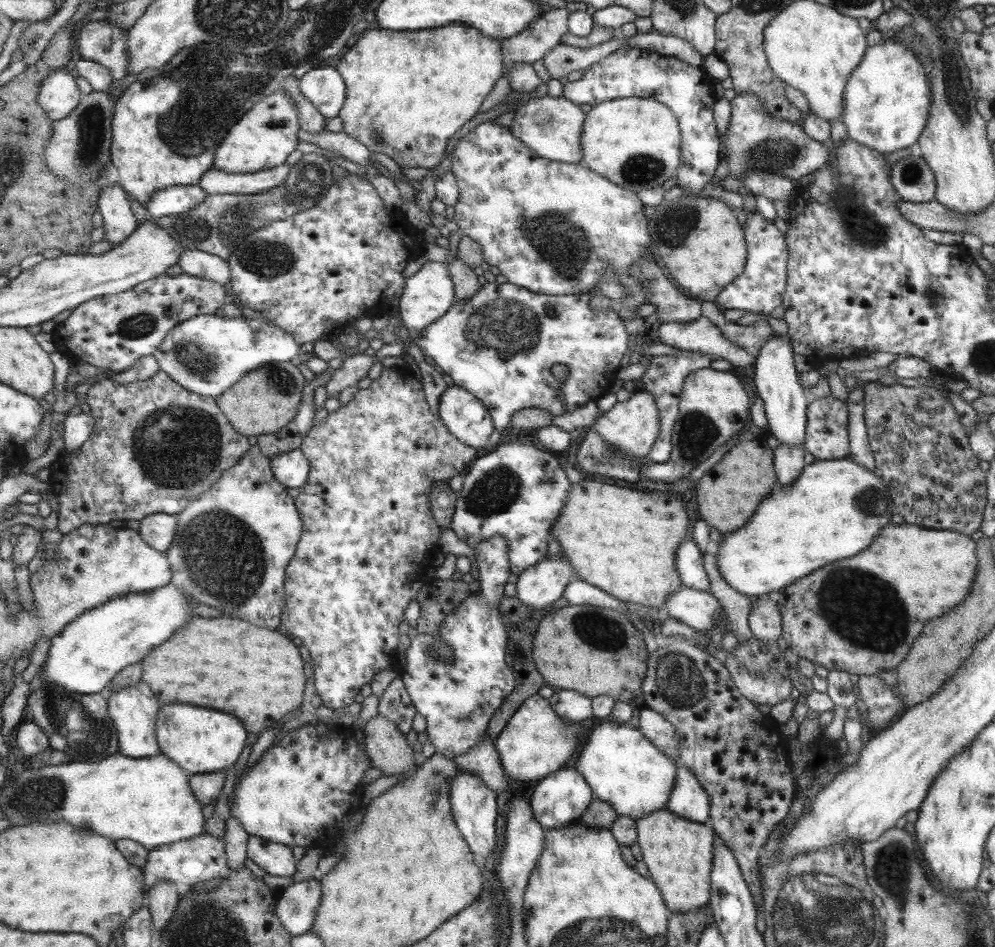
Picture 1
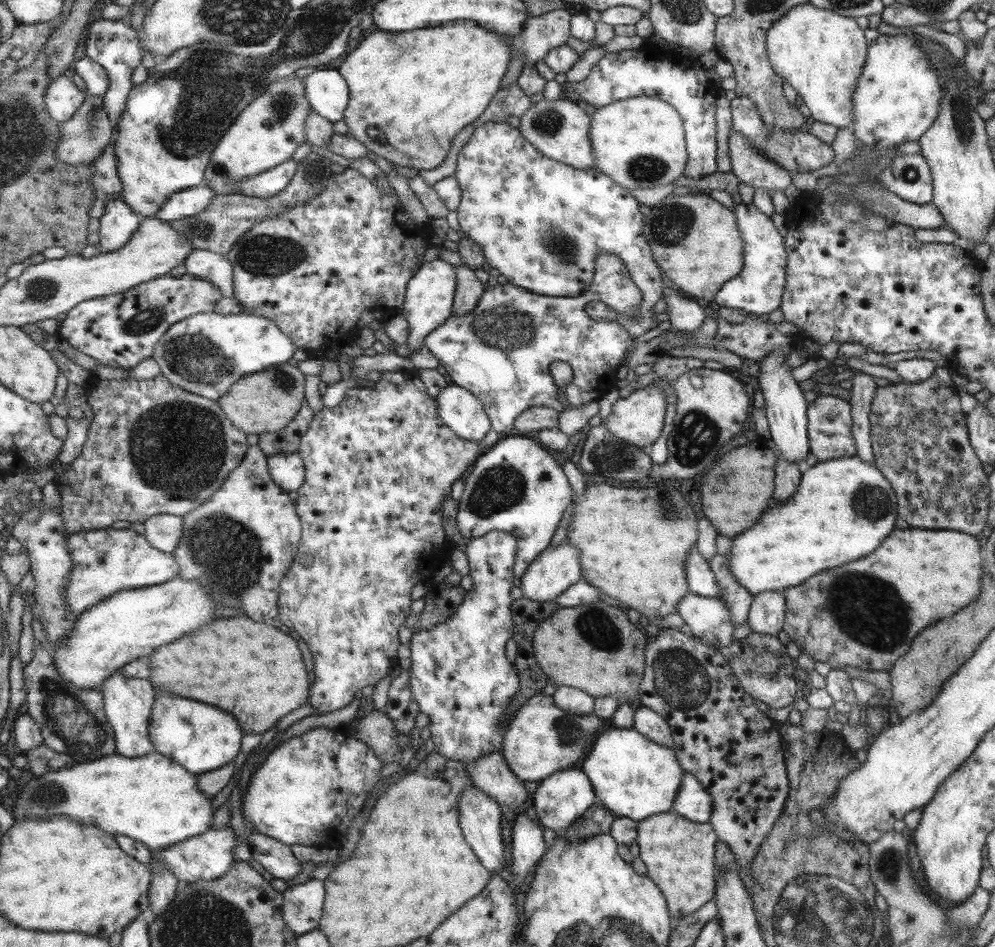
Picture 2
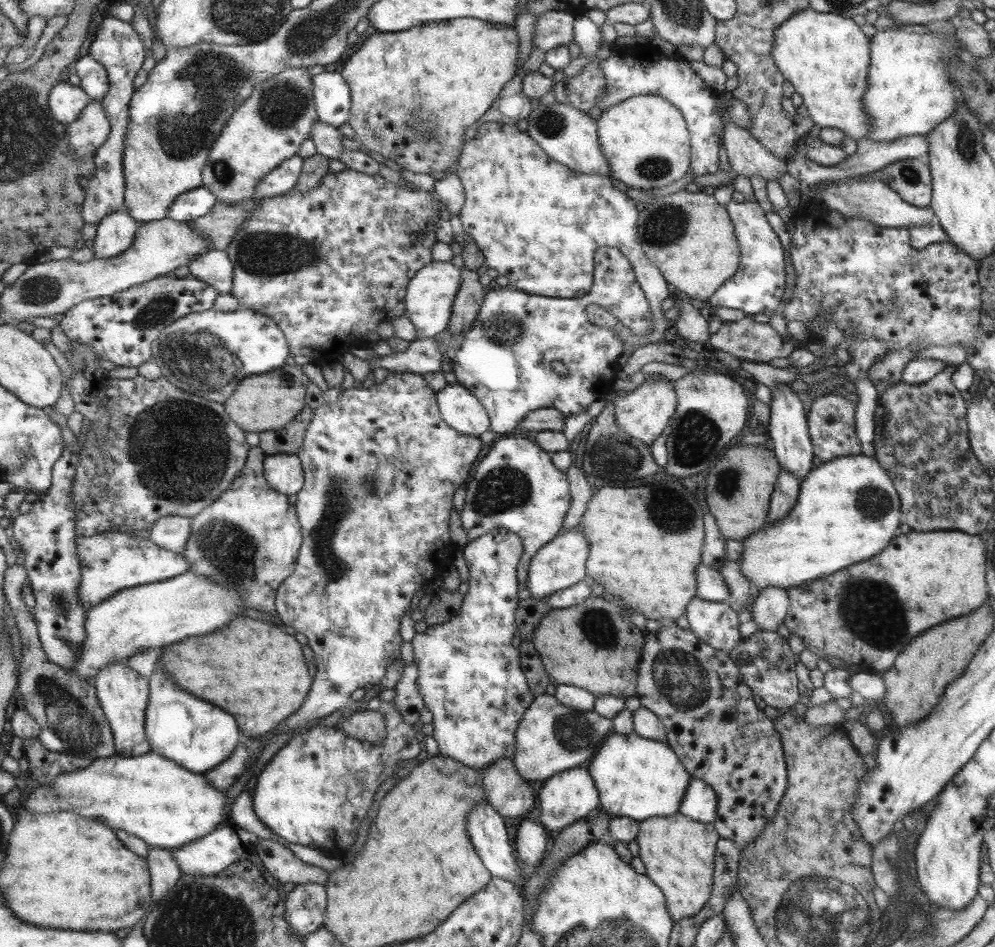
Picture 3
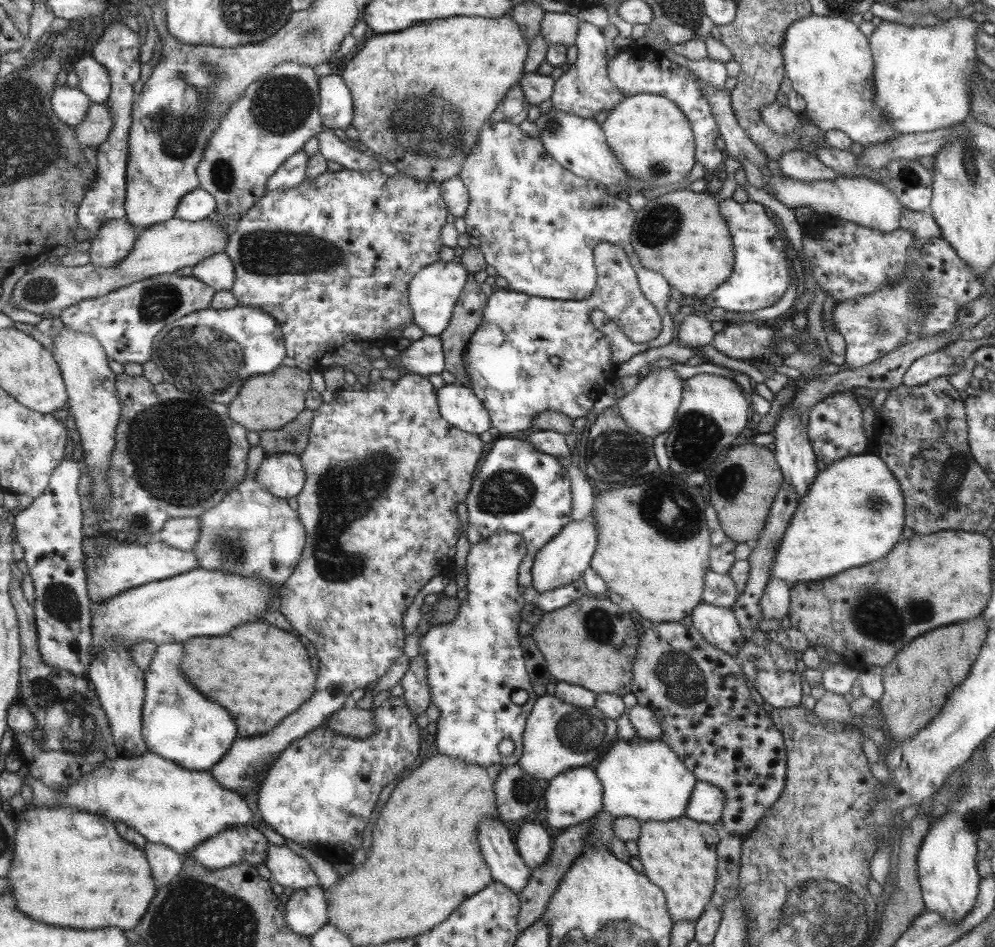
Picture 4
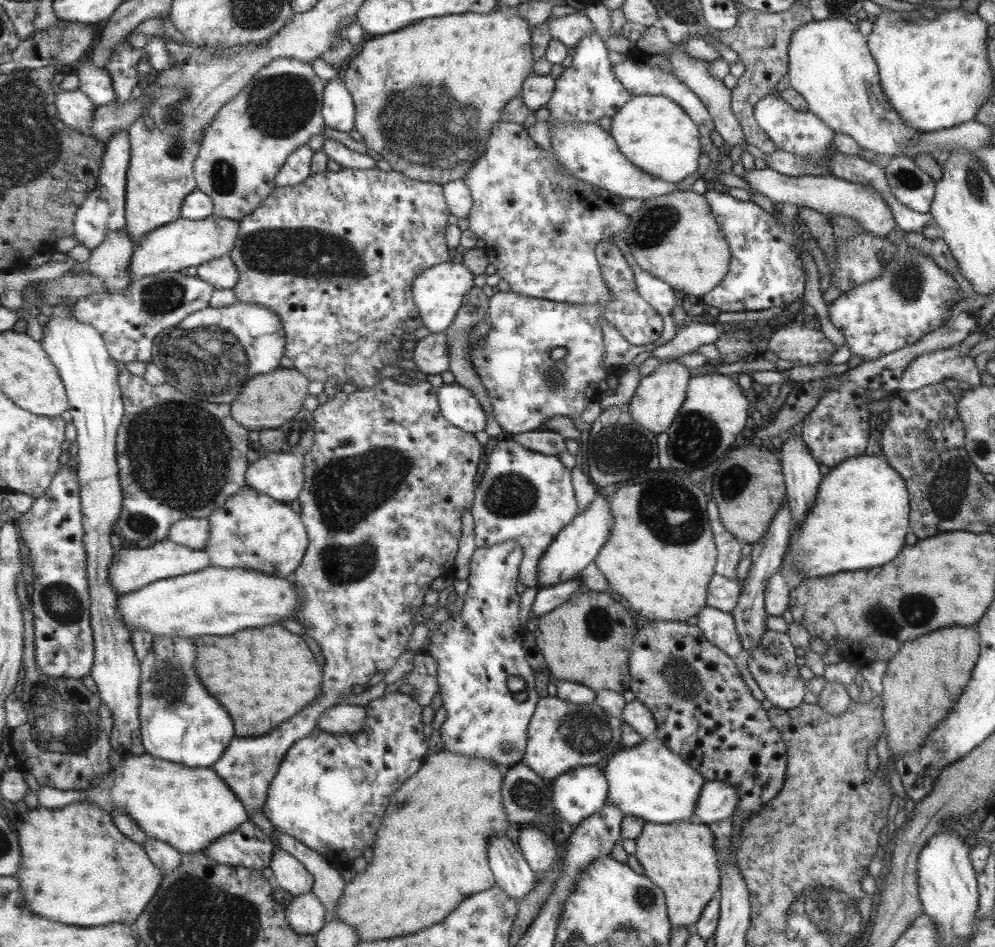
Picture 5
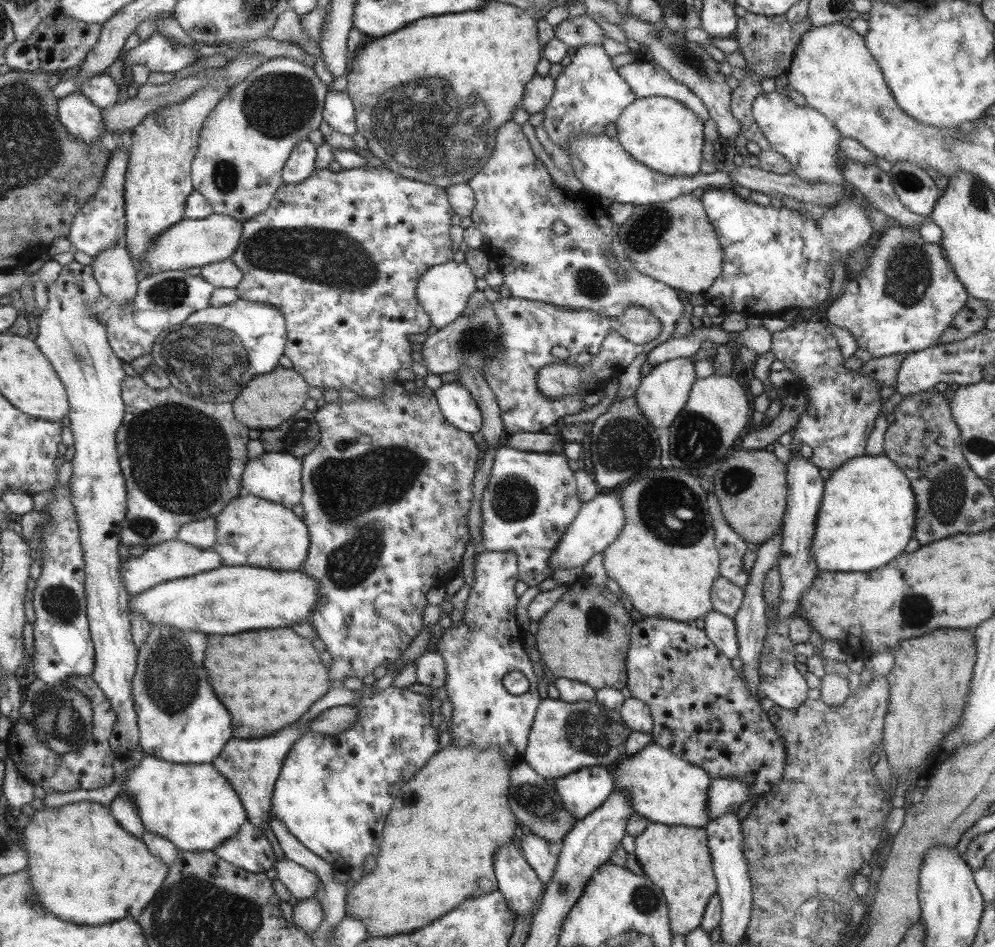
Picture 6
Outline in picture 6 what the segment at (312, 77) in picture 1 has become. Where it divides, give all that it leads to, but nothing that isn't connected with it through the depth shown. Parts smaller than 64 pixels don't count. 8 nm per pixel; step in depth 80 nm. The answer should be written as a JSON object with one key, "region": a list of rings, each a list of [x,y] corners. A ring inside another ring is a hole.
{"region":[[[329,89],[325,96],[324,119],[337,134],[351,136],[356,132],[355,106],[345,90]]]}

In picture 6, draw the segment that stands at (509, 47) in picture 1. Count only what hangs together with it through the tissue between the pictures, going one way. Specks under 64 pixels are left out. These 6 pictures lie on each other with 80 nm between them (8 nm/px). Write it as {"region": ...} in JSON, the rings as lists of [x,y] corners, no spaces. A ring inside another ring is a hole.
{"region":[[[577,16],[559,22],[553,28],[554,37],[568,47],[576,48],[583,44],[600,43],[603,38],[601,27],[589,16]]]}

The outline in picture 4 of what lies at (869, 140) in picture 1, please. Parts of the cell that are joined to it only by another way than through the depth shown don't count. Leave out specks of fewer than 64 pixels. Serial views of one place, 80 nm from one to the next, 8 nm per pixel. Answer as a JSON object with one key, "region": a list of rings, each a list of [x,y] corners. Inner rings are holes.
{"region":[[[971,17],[939,21],[933,27],[905,26],[881,20],[881,24],[874,27],[869,36],[872,60],[875,62],[872,68],[872,79],[875,80],[874,103],[886,114],[894,136],[949,128],[969,116],[968,90],[972,78],[979,75],[974,65],[976,52],[973,42],[977,27],[979,25]]]}

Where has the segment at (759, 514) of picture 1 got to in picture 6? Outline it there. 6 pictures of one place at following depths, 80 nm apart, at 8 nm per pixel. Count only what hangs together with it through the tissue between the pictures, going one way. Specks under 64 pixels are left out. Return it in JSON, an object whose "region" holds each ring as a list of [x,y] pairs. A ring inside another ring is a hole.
{"region":[[[884,454],[849,459],[824,480],[810,552],[818,571],[867,572],[889,563],[913,536],[916,498],[912,484]]]}

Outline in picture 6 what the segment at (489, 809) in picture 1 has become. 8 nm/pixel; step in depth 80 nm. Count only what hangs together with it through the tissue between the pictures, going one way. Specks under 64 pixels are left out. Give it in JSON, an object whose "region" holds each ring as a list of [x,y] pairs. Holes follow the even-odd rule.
{"region":[[[503,844],[493,854],[493,862],[495,862],[495,876],[499,885],[498,892],[505,897],[512,913],[520,917],[534,912],[542,897],[541,892],[544,887],[536,874],[533,873],[533,870],[531,870],[528,862],[525,862],[524,856],[521,856],[521,852],[517,848],[513,848],[511,844]]]}

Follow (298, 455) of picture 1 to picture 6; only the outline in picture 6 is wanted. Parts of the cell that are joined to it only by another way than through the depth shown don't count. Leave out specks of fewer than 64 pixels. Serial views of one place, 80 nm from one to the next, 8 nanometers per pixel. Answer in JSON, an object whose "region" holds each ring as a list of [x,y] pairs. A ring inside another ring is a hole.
{"region":[[[266,452],[259,458],[250,459],[243,478],[243,494],[260,496],[291,509],[302,501],[304,459],[289,453]]]}

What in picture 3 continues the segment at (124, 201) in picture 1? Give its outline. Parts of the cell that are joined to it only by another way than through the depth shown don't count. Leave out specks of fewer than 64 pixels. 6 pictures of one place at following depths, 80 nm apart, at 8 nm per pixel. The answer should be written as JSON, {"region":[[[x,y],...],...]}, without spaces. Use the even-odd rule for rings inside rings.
{"region":[[[127,208],[108,214],[97,225],[93,250],[97,259],[113,258],[129,250],[135,242],[142,222],[131,216]]]}

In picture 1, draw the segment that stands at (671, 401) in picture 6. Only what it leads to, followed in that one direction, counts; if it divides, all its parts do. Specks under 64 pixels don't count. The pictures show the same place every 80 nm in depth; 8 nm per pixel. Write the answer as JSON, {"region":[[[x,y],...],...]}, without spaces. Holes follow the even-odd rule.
{"region":[[[635,391],[625,402],[616,402],[611,410],[602,415],[598,414],[590,430],[617,452],[622,452],[634,460],[644,460],[660,435],[660,410],[656,408],[656,398],[644,391]]]}

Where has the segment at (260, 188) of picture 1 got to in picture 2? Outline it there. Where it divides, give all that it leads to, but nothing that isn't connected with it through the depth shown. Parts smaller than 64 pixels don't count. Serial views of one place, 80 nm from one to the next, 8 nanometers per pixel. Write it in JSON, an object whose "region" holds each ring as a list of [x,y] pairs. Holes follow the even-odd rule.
{"region":[[[289,159],[287,162],[250,178],[243,179],[238,186],[240,193],[245,196],[269,198],[287,188],[297,172],[299,162]]]}

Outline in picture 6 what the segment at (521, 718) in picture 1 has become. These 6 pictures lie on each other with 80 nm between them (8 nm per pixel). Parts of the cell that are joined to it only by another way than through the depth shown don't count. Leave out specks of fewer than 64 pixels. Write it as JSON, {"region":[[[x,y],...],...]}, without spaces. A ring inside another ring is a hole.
{"region":[[[546,697],[541,699],[540,706],[536,708],[526,751],[520,759],[526,761],[535,772],[546,779],[556,779],[585,767],[610,767],[625,755],[624,742],[629,731],[629,727],[620,719],[620,713],[602,707],[595,699],[569,703]]]}

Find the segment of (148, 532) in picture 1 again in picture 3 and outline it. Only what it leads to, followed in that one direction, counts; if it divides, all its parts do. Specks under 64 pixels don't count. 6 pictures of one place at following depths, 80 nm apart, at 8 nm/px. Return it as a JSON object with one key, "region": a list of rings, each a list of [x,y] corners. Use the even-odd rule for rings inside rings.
{"region":[[[166,516],[159,519],[152,528],[149,537],[155,544],[165,550],[183,553],[191,532],[192,519],[180,516]]]}

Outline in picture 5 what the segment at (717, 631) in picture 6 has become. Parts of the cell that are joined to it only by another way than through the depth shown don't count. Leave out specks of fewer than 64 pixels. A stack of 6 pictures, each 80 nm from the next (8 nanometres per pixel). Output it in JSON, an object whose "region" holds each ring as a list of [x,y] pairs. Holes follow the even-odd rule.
{"region":[[[705,606],[697,614],[697,628],[705,634],[718,649],[722,649],[730,657],[741,658],[743,645],[736,632],[735,621],[731,612]]]}

